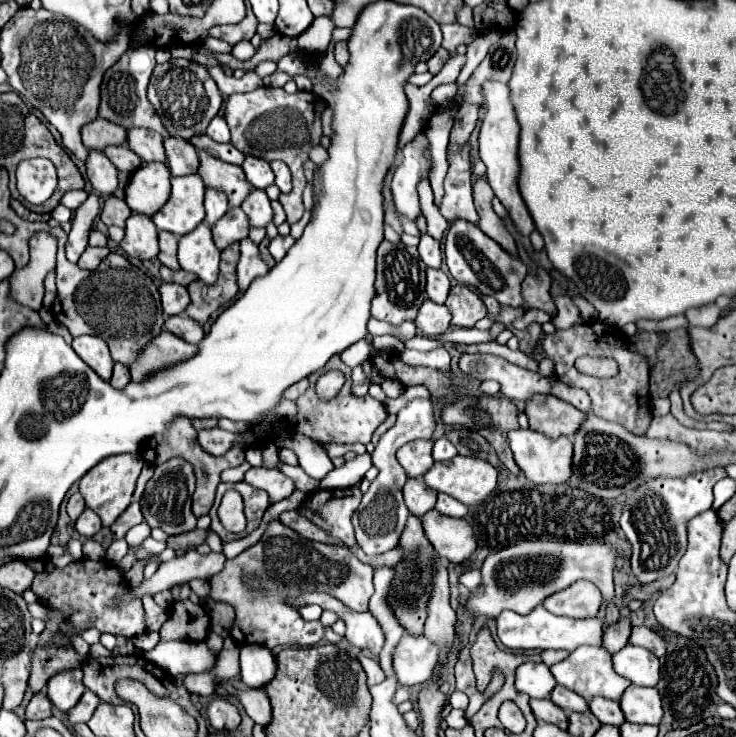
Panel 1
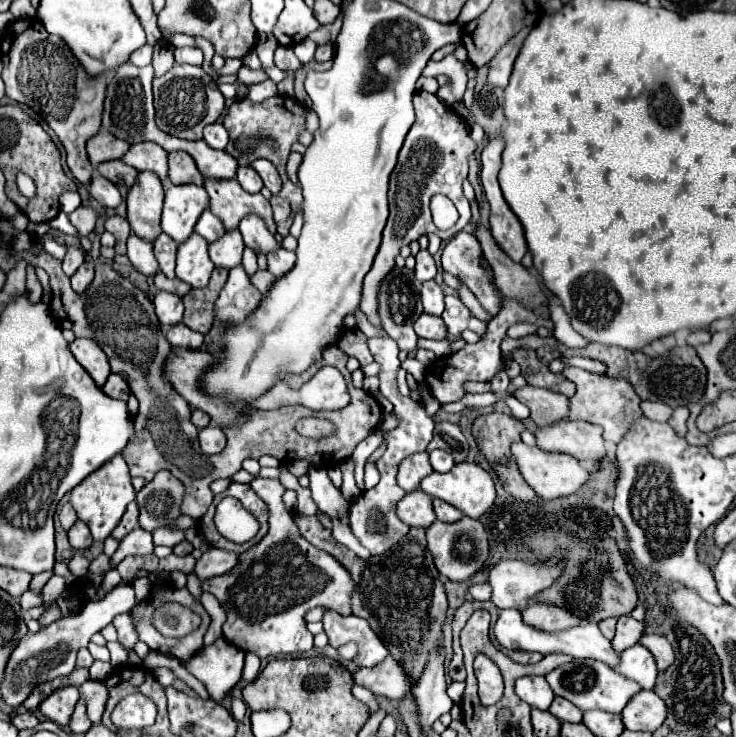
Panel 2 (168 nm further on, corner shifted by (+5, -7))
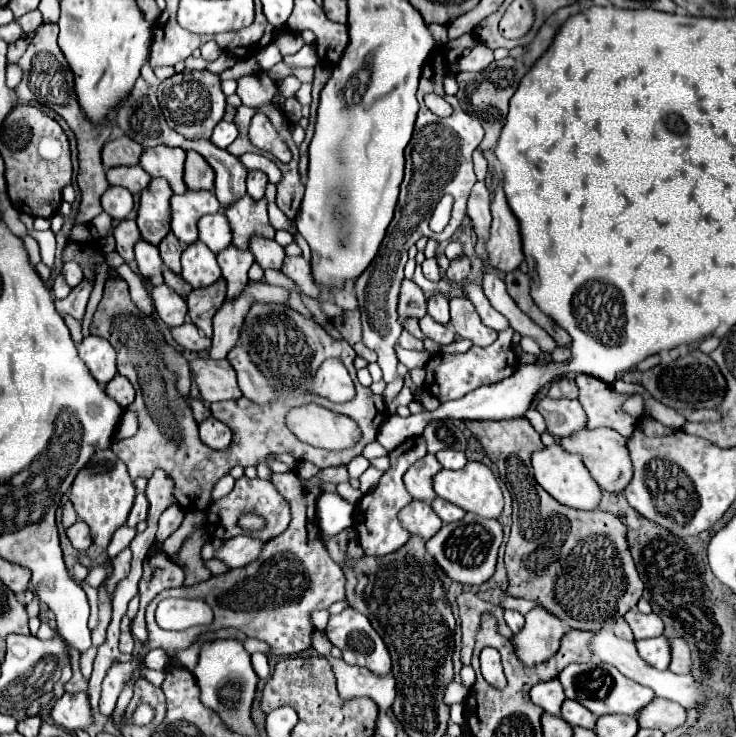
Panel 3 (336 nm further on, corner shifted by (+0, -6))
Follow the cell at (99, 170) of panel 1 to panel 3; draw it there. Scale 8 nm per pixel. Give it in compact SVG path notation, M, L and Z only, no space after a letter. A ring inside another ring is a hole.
M109 186L101 196L101 206L115 220L125 220L127 214L133 210L133 196L123 186Z

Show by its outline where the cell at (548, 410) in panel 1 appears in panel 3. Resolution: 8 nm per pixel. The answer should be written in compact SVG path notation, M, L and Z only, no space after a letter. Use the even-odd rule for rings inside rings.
M583 428L583 430L577 430L571 436L561 438L559 446L567 452L581 454L583 464L591 472L593 480L607 492L623 492L627 482L631 480L631 460L629 460L629 454L627 454L627 438L623 438L621 434L617 434L611 428L595 428L595 430Z

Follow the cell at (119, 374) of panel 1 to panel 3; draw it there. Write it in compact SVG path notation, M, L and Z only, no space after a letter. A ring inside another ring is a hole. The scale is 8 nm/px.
M117 374L117 376L107 384L105 392L107 392L119 406L123 406L123 408L127 408L127 406L135 400L135 388L133 388L131 382L129 382L125 376L121 376L121 374Z

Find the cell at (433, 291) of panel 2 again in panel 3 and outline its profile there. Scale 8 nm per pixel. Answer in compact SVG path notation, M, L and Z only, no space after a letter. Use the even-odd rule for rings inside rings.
M435 292L427 300L427 314L433 316L439 324L449 324L449 300L441 292Z

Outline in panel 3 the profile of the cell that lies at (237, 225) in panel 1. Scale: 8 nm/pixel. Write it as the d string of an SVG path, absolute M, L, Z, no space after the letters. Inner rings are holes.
M227 246L217 254L217 262L221 266L223 278L227 280L227 298L235 298L243 286L249 282L247 270L253 264L251 250L239 250L237 246Z

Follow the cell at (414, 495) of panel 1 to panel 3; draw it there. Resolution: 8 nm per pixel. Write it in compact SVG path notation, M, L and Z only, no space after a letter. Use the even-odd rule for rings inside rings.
M411 500L401 512L399 522L409 534L417 534L425 540L435 536L441 528L441 518L431 510L431 506L423 500Z

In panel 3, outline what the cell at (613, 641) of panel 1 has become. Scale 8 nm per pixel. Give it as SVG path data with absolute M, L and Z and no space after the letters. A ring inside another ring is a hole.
M633 608L633 610L629 610L625 614L625 620L631 626L635 640L655 638L655 636L661 636L663 634L663 622L653 612L651 614L641 614L637 608Z

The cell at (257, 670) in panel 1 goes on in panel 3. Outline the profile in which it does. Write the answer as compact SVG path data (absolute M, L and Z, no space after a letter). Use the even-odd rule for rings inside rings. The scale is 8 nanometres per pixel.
M261 652L251 654L251 662L253 662L253 670L255 670L255 674L257 674L261 680L269 676L269 660L267 660L265 654L261 654Z

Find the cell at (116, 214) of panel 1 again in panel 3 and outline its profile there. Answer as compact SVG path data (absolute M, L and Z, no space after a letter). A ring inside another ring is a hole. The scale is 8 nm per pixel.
M121 220L115 228L113 228L113 236L117 240L117 254L135 268L135 258L133 258L133 246L135 242L141 238L135 220Z

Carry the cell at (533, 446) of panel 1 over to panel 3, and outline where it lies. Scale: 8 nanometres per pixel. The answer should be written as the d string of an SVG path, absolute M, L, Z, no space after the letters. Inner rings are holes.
M551 444L551 446L545 446L543 450L533 452L531 462L533 462L535 480L539 482L539 486L545 492L549 492L559 504L565 504L565 506L577 508L577 510L595 510L597 508L599 498L601 498L601 488L591 478L589 470L583 466L579 454L565 452L559 444Z

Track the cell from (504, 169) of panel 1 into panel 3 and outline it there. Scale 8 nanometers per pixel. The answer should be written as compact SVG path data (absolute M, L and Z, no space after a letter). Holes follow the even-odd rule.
M499 174L499 184L495 188L495 198L491 202L491 214L493 214L493 224L491 224L491 238L487 242L489 262L501 272L511 272L523 262L525 256L523 256L519 222L511 212L507 198L503 194L501 174Z

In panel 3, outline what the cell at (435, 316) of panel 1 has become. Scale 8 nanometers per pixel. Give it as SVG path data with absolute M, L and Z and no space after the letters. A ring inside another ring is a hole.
M429 314L419 320L419 326L421 326L423 334L425 334L427 338L435 340L437 344L451 344L451 342L455 340L455 332L451 330L451 326L435 322Z

